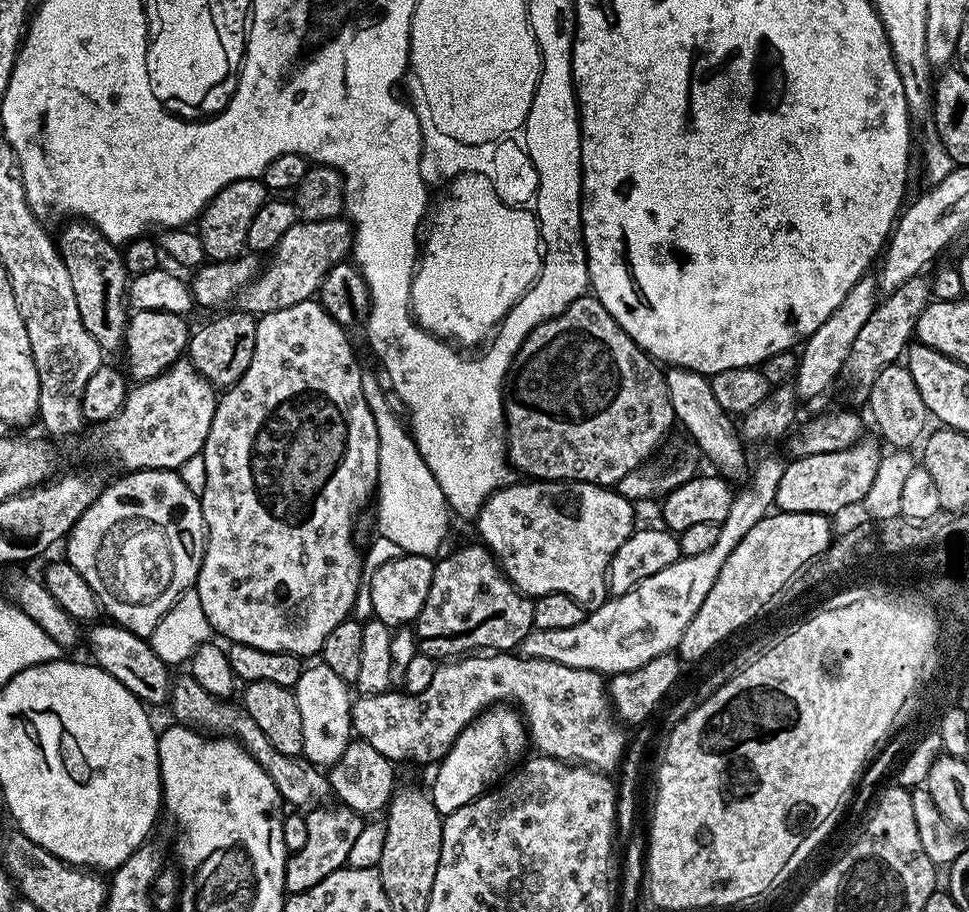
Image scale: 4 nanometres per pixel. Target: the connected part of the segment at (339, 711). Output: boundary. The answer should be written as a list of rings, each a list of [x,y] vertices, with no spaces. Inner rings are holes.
[[[323,662],[305,667],[303,674],[298,678],[295,689],[298,698],[298,710],[302,713],[302,746],[304,759],[316,765],[321,770],[327,770],[342,758],[342,750],[346,750],[348,743],[354,739],[352,731],[352,702],[353,693],[350,685],[330,666]]]

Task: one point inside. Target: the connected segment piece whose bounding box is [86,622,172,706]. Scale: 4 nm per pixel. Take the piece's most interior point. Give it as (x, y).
(129, 658)

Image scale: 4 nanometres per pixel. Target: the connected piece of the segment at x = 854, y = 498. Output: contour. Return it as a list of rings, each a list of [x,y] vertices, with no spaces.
[[[869,438],[861,439],[851,448],[843,448],[830,454],[810,454],[809,456],[795,457],[791,462],[785,463],[780,489],[776,495],[776,504],[781,512],[818,512],[833,514],[848,508],[851,504],[859,505],[870,490],[874,478],[881,471],[880,448]]]

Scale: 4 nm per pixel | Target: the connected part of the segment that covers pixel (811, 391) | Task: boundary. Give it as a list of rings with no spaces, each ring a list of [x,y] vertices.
[[[866,274],[853,286],[850,294],[842,298],[842,306],[838,306],[838,310],[834,310],[834,314],[830,314],[830,318],[826,318],[826,322],[822,322],[822,326],[818,326],[818,330],[814,330],[814,334],[803,341],[794,377],[796,394],[801,401],[822,395],[835,382],[836,375],[839,377],[843,373],[846,354],[850,354],[850,346],[854,346],[858,330],[862,330],[866,318],[870,318],[870,314],[876,309],[877,296],[877,281],[873,277],[871,280],[871,275]]]

